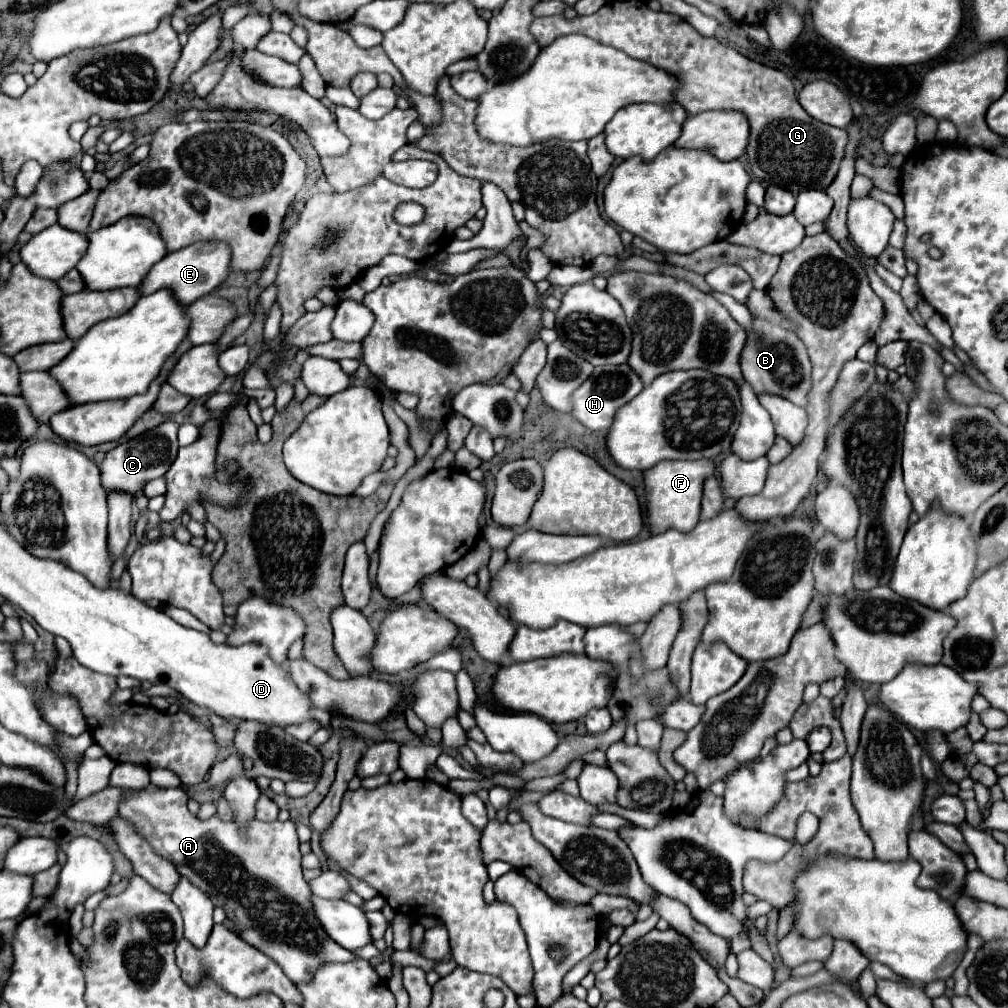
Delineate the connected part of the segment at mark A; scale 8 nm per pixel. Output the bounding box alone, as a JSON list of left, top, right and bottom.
[119,784,357,984]

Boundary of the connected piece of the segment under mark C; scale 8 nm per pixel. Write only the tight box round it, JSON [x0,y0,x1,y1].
[101,420,179,494]

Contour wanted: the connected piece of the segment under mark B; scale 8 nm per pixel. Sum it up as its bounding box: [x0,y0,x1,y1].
[743,320,811,406]

